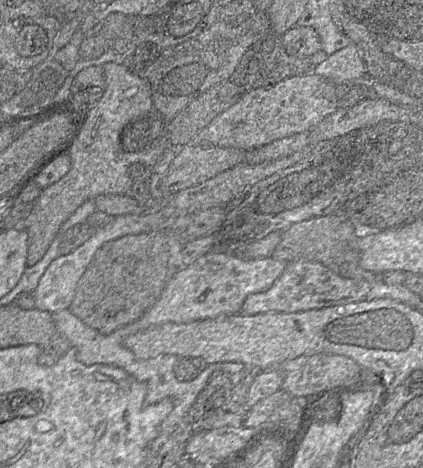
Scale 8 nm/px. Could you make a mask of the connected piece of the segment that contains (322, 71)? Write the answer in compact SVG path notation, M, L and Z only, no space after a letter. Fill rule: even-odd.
M353 43L329 55L324 62L315 66L313 73L331 81L335 85L345 81L368 79L361 53Z

